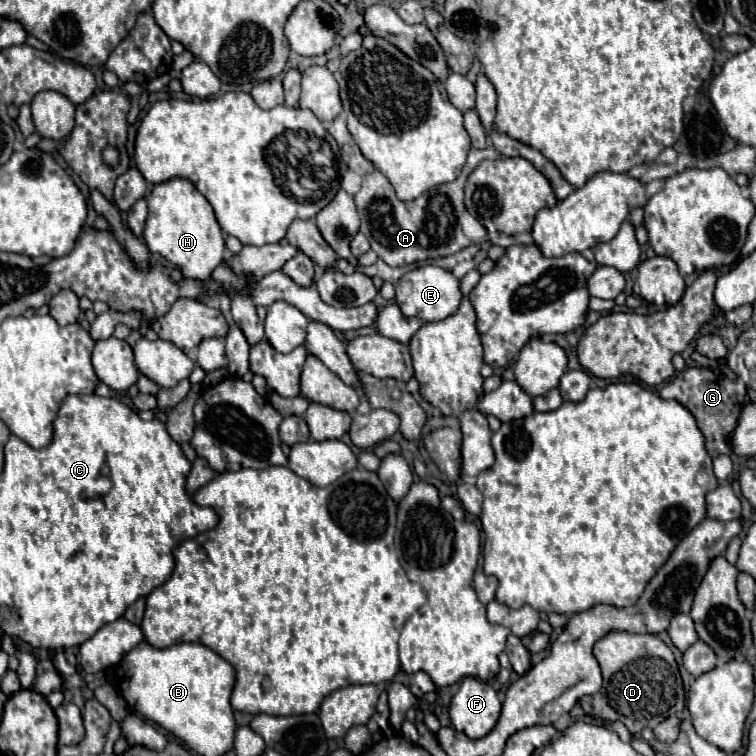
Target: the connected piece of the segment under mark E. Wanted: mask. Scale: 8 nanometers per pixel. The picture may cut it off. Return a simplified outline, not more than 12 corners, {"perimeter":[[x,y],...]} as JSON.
{"perimeter":[[439,266],[403,274],[395,302],[405,316],[445,320],[463,298]]}

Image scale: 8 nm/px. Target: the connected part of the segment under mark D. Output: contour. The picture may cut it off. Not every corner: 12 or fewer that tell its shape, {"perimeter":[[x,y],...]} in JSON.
{"perimeter":[[611,630],[595,642],[603,686],[587,714],[633,734],[685,708],[659,636]]}

